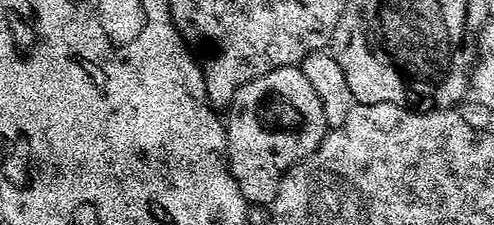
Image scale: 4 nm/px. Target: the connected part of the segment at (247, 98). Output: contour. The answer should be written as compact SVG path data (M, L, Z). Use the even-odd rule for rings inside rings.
M299 66L270 70L250 82L246 82L234 94L226 112L226 131L228 133L228 169L232 171L238 190L249 205L271 205L278 190L280 180L293 166L305 160L318 150L324 141L324 135L330 131L326 114L322 114L322 102L310 86L306 74Z

